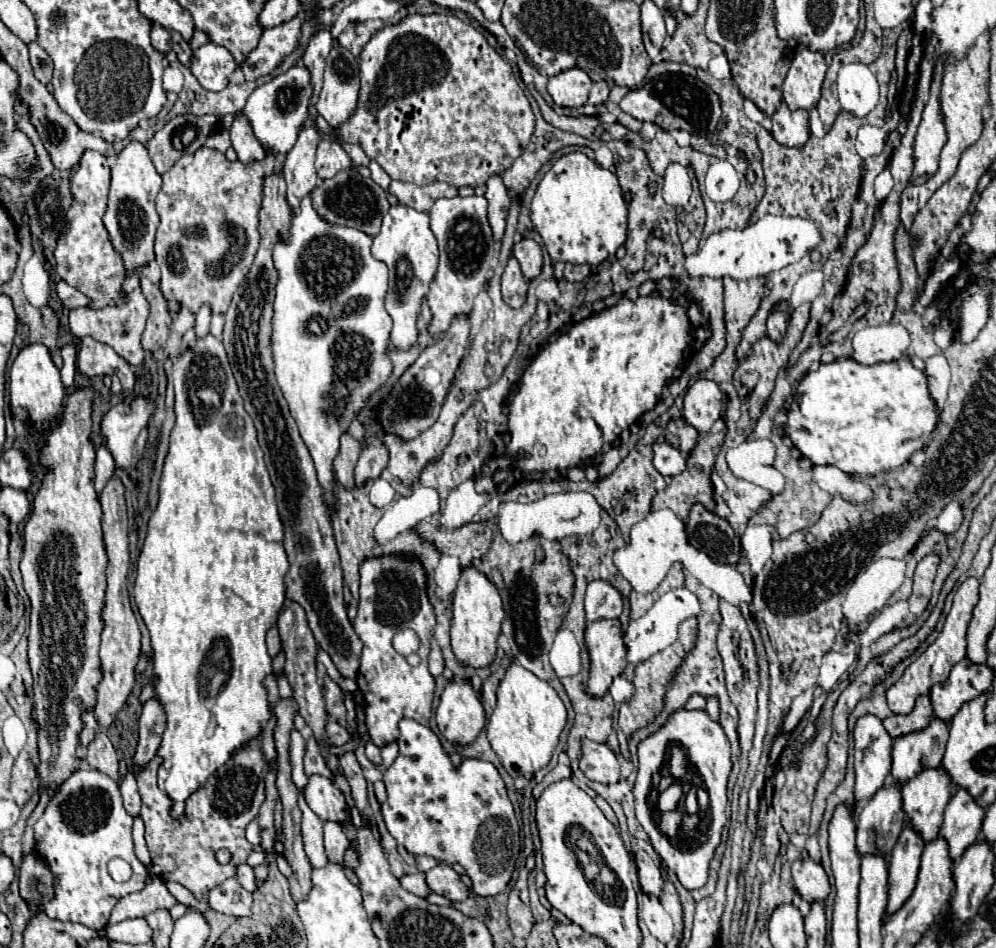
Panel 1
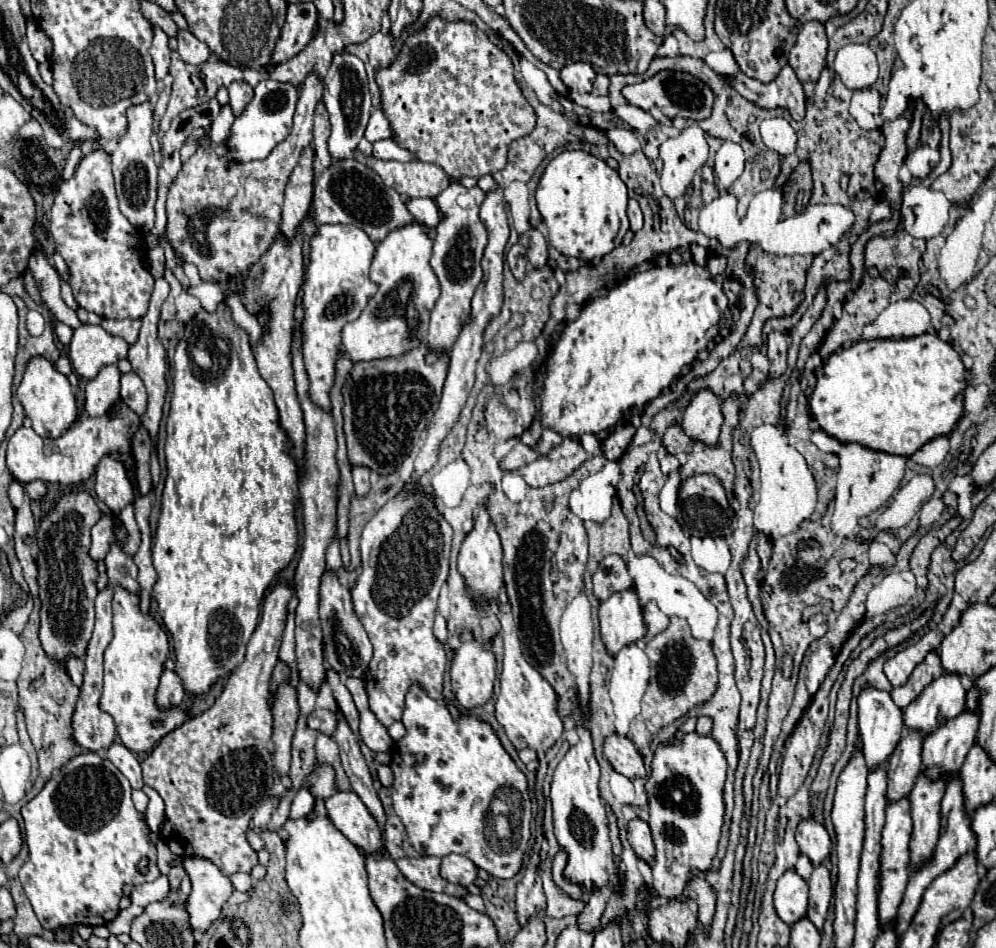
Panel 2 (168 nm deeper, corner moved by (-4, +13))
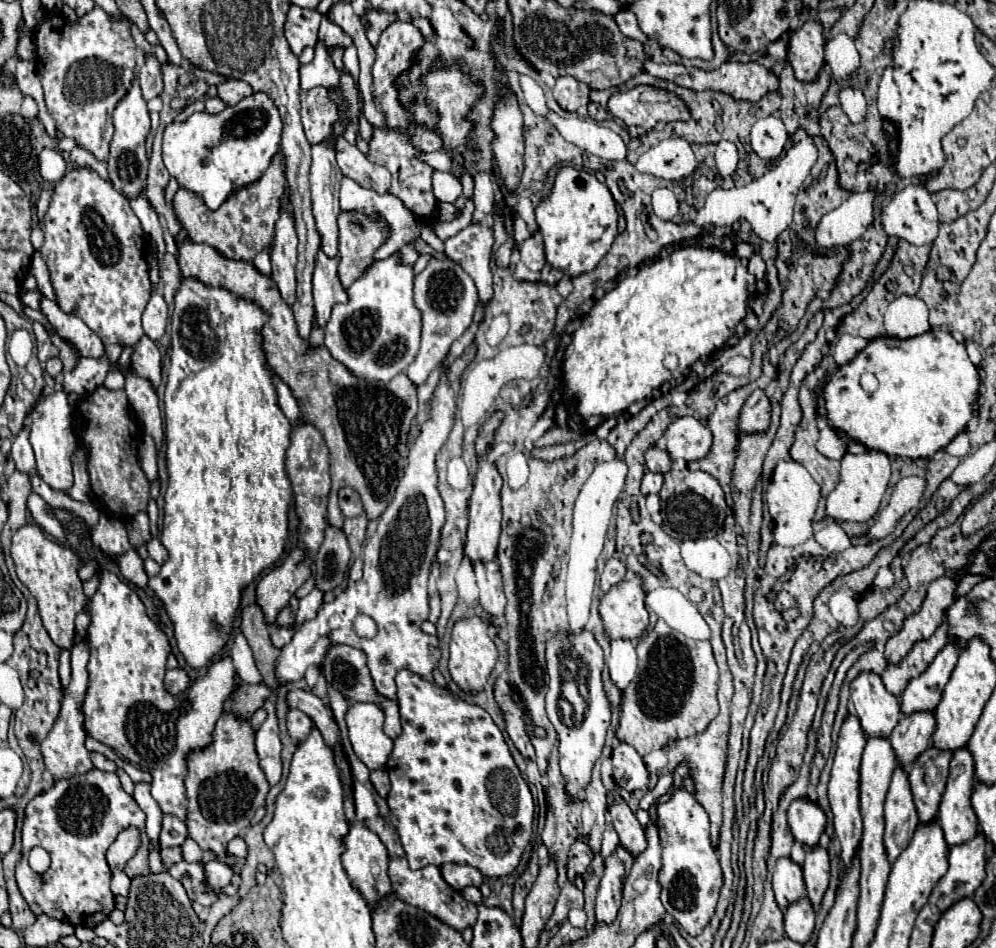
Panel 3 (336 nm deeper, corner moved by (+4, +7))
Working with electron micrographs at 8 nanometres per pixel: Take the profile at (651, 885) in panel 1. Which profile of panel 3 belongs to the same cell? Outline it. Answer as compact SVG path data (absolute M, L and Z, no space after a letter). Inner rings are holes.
M614 784L614 788L608 792L610 802L608 802L608 812L612 816L614 828L620 836L620 844L626 846L634 856L640 854L646 848L646 834L640 826L640 822L636 820L634 812L630 810L630 806L624 802L620 788Z

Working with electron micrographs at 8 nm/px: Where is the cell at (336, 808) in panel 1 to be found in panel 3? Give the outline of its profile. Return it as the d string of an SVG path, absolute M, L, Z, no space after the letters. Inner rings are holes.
M356 822L354 826L350 826L350 832L344 840L346 850L342 854L342 864L344 870L350 878L350 884L354 884L354 888L358 888L358 892L362 894L362 898L366 900L366 904L370 906L370 910L384 900L386 896L392 894L392 884L388 878L388 854L386 854L386 846L380 842L380 838L370 832L364 822Z

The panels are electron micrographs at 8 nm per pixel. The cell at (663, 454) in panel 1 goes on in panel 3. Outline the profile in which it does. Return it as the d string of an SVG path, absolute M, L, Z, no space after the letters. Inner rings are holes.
M646 472L644 478L642 478L642 492L648 496L648 494L658 494L662 488L662 474L652 474L652 472Z

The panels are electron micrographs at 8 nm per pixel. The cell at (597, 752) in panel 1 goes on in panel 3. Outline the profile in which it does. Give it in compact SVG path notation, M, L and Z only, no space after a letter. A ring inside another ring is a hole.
M620 744L618 748L614 748L612 760L614 760L614 780L620 788L628 792L648 788L646 764L630 744Z

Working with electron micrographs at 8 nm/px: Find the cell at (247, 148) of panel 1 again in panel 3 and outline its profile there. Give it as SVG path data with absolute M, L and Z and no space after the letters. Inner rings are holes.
M228 78L224 82L218 84L218 96L228 104L228 106L234 106L238 104L238 100L246 98L254 94L254 90L250 88L250 84L242 82L242 80L234 80L234 78Z

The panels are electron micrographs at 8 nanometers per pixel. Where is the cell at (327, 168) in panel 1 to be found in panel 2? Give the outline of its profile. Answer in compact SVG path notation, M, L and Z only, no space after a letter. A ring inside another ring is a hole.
M320 102L316 108L316 114L314 114L314 142L312 144L314 144L316 158L320 160L320 164L324 168L328 168L332 164L330 150L328 150L328 138L330 138L330 120L328 120L326 108Z

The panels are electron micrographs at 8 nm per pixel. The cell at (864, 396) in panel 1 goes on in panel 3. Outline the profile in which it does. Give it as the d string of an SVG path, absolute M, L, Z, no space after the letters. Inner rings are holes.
M936 328L936 334L928 330L908 340L894 340L888 336L874 338L850 364L840 366L824 386L828 422L836 430L844 430L850 438L888 456L902 456L912 460L932 458L938 450L946 448L958 432L966 430L968 422L976 416L974 402L978 400L980 388L978 372L978 366L968 358L966 346L962 342L956 342L956 338L942 328ZM864 372L870 372L878 378L878 388L874 390L874 394L866 392L860 386L860 376Z

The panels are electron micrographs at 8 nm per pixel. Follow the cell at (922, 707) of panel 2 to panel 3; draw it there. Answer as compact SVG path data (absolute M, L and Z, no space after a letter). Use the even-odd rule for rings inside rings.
M956 638L948 640L948 644L934 656L926 672L910 680L910 684L900 694L900 704L904 714L920 712L920 710L934 710L942 698L942 688L950 680L950 672L958 660L960 646Z

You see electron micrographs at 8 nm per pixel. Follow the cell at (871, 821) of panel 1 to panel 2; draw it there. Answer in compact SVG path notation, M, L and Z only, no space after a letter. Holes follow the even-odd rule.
M904 732L896 750L888 760L888 790L886 800L894 802L894 798L906 798L914 788L914 778L920 774L920 748L924 736L920 732Z

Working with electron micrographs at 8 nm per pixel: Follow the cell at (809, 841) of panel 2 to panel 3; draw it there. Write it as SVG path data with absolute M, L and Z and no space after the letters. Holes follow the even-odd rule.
M796 798L790 802L788 808L788 824L796 840L806 846L816 846L820 834L826 826L826 812L818 802L808 798Z

